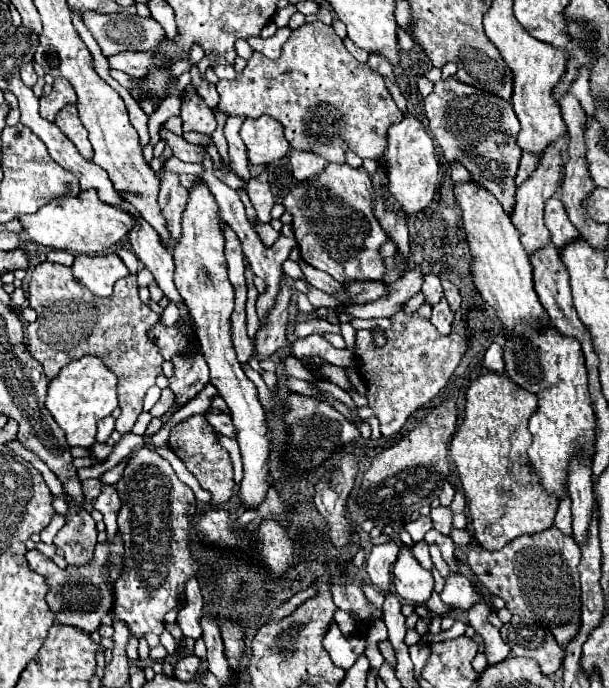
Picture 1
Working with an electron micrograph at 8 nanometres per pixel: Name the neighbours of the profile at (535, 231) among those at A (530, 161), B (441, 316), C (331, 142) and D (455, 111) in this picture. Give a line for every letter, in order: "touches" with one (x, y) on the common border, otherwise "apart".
A: touches (531, 173)
B: apart
C: apart
D: touches (515, 200)

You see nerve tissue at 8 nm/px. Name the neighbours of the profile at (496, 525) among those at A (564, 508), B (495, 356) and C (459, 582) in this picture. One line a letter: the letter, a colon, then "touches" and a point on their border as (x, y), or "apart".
A: touches (556, 512)
B: touches (493, 372)
C: apart

